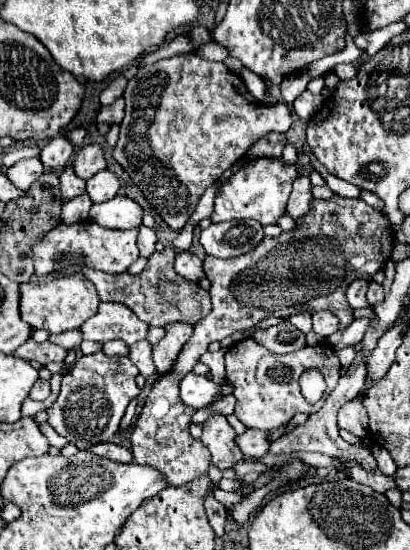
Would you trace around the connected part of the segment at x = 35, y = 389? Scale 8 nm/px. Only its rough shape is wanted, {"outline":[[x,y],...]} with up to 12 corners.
{"outline":[[37,379],[31,399],[45,401],[51,393],[47,379]]}

